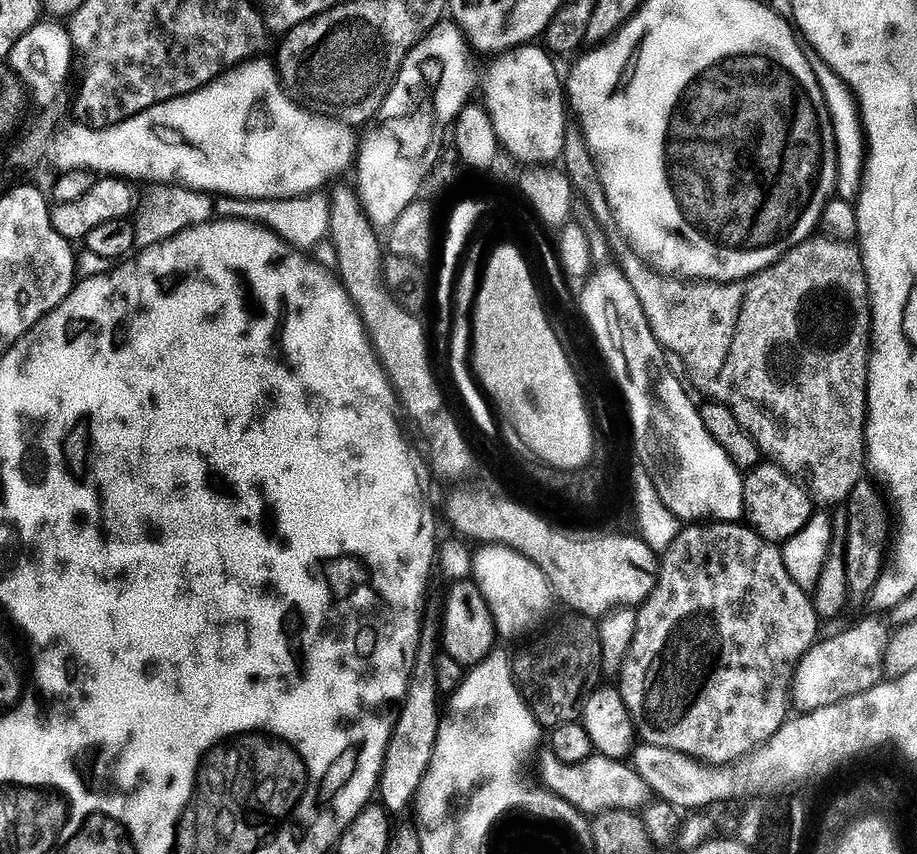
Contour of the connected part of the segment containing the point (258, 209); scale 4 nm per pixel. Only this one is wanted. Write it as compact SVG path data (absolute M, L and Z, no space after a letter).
M322 192L309 193L302 197L286 200L238 199L236 196L216 196L214 215L217 219L249 220L262 224L282 237L288 244L301 250L310 250L314 244L329 235L331 222L331 199Z

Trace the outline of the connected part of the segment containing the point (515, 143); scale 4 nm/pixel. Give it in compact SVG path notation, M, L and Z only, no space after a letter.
M540 46L513 48L493 59L484 80L482 104L505 153L525 160L528 166L548 166L564 155L566 96L553 57L536 47Z

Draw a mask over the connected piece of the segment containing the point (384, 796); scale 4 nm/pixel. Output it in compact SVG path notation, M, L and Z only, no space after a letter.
M425 623L420 633L420 649L416 651L416 665L412 667L412 681L409 682L408 693L398 708L378 785L379 799L392 814L402 811L408 803L413 803L416 791L430 766L442 719L442 697L436 681L436 658L441 648L442 640L438 635L437 625L435 628L434 625Z

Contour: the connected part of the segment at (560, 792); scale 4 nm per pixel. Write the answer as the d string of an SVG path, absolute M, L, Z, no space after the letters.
M551 754L545 756L542 762L545 787L589 817L595 818L605 812L637 813L646 800L651 799L652 793L645 780L627 763L594 754L586 762L569 765L561 764Z

